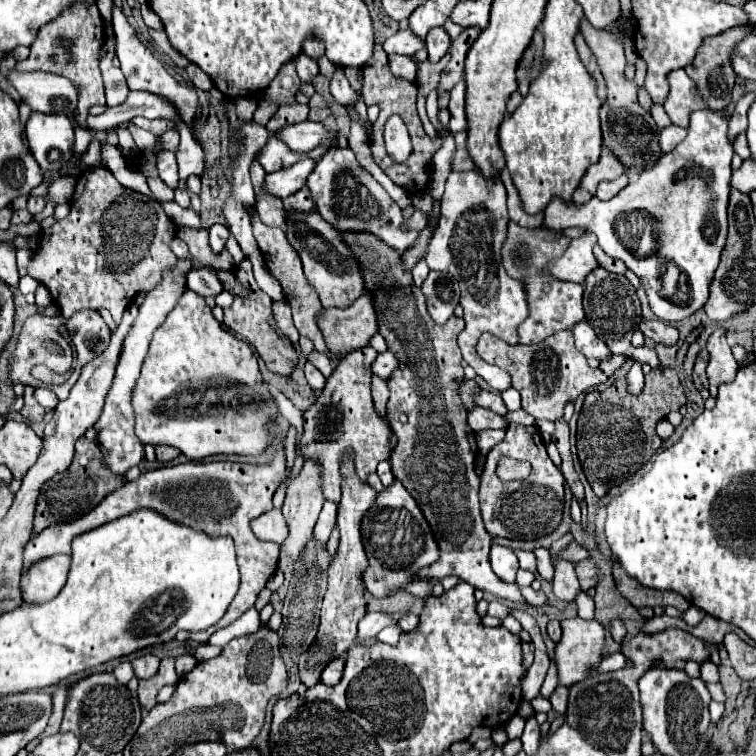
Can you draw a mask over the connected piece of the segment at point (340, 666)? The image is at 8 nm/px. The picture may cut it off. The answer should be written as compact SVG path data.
M338 657L338 659L330 661L330 665L322 673L322 683L336 685L342 679L342 671L344 671L344 657Z

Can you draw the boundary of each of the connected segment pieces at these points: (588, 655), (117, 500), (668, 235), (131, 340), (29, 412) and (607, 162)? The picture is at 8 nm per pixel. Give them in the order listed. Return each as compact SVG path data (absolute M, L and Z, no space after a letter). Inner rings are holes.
M580 617L574 619L564 619L562 621L562 639L556 645L556 663L558 663L558 677L560 685L574 685L590 675L590 669L598 665L602 657L602 647L604 647L604 627L598 621L584 621Z
M278 449L274 461L270 465L246 465L246 463L184 463L184 465L174 465L174 467L160 467L142 473L136 481L128 481L122 487L118 487L114 493L110 493L98 507L94 507L90 513L70 521L70 523L54 523L46 527L42 533L34 535L30 543L26 545L24 553L24 567L30 563L56 555L56 553L66 553L70 555L70 543L74 537L92 531L104 523L110 523L114 519L124 517L126 513L132 513L136 509L154 509L162 517L192 527L196 531L202 531L210 537L232 537L236 543L236 555L238 555L238 567L240 567L240 589L230 603L226 615L210 629L190 633L182 631L176 635L178 641L196 641L196 643L206 643L212 633L218 629L230 625L236 621L246 609L254 607L258 593L264 589L266 581L274 571L278 569L278 555L280 555L280 545L272 541L260 541L252 529L250 521L260 517L262 513L272 509L272 495L280 487L280 483L286 477L286 459L284 451Z
M704 109L694 111L688 127L688 137L668 155L662 155L658 165L646 169L644 173L630 179L630 183L610 201L600 201L592 197L586 205L576 207L574 203L562 203L554 199L546 211L542 227L552 231L562 231L568 227L582 227L596 233L600 247L614 259L622 259L630 271L634 271L646 289L648 299L666 299L670 307L660 311L660 319L680 321L690 317L698 309L704 307L708 301L708 285L714 277L714 271L720 261L720 253L724 249L728 221L726 221L726 207L728 207L728 193L730 193L730 161L734 155L732 143L726 137L728 119L720 115L720 111ZM676 299L684 299L684 309L676 311Z
M178 259L178 263L172 269L166 269L162 275L162 281L146 293L144 301L140 303L140 311L138 317L130 329L130 333L124 339L122 351L120 351L120 359L116 365L116 375L112 381L112 387L106 395L106 405L104 411L100 415L100 419L96 421L94 429L98 431L98 445L102 449L104 455L104 463L106 467L116 473L116 475L126 475L126 471L134 465L138 465L144 457L144 445L138 441L136 433L134 433L134 409L132 409L132 389L140 377L140 367L146 359L148 353L148 345L152 341L154 331L164 323L166 315L172 311L172 307L178 303L178 299L182 297L182 293L186 291L186 275L192 269L192 261L190 259Z
M26 387L24 391L24 407L22 407L22 417L28 421L42 421L44 419L44 407L34 399L34 387Z
M604 147L604 149L602 149L602 155L600 155L600 161L594 163L594 165L586 171L580 187L584 187L586 191L590 191L590 193L594 195L600 181L618 179L622 173L626 173L626 167L618 161L618 157L614 157L614 153L610 153L610 151Z

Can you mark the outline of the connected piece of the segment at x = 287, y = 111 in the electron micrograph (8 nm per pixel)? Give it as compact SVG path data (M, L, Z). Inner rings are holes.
M286 103L286 105L280 105L280 109L272 115L272 119L268 121L266 129L270 133L286 127L286 125L292 125L292 123L302 123L308 119L308 105L300 105L300 103Z

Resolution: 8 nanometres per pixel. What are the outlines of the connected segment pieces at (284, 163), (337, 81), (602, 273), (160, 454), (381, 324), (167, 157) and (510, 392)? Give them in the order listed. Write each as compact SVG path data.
M270 137L266 147L262 149L258 161L262 163L266 173L274 173L274 171L280 171L280 169L294 165L298 161L298 153L286 149L286 145L282 145L278 139Z
M335 65L336 73L330 81L330 93L341 105L355 105L357 93L351 88L342 66Z
M602 267L590 273L584 287L584 311L590 327L596 329L598 337L602 337L602 341L606 341L606 345L610 345L610 349L614 349L616 355L626 355L640 363L650 363L654 369L660 369L662 363L658 361L658 355L652 347L634 347L630 343L632 333L638 329L642 311L640 311L640 301L636 297L636 291L624 275L614 275Z
M156 445L156 459L166 463L166 461L172 461L180 455L180 451L176 447L170 447L170 445Z
M346 231L340 235L358 259L364 291L372 293L378 333L386 339L388 351L398 359L398 369L388 377L390 401L386 421L398 435L398 447L394 449L390 463L394 477L402 481L422 509L440 549L438 561L422 569L418 577L442 581L448 575L456 575L474 589L494 597L524 601L520 589L500 581L488 563L492 537L484 529L478 503L480 477L476 475L476 435L468 427L468 411L458 397L464 369L460 365L462 357L456 337L464 329L464 319L452 315L446 325L434 325L426 313L422 291L414 285L412 273L404 269L400 251L372 233Z
M160 151L158 153L158 171L160 171L160 179L168 187L176 189L180 177L178 177L178 167L176 167L176 157L172 151Z
M512 387L502 391L502 399L504 399L504 405L508 407L508 411L516 411L521 408L521 396L518 391L514 391Z

